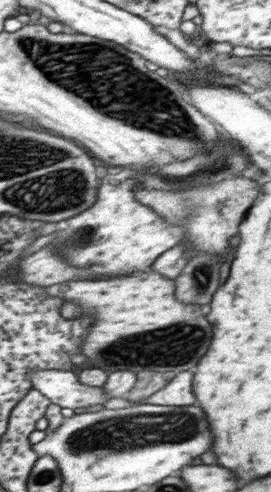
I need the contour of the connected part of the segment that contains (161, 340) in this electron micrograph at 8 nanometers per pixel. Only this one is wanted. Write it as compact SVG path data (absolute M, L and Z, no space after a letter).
M153 269L134 276L58 283L46 287L46 290L50 296L65 298L79 305L82 315L91 316L91 330L83 340L81 354L87 355L89 365L101 367L110 374L121 370L138 374L143 370L174 371L176 374L191 370L207 353L213 339L213 327L207 321L211 307L191 305L180 300L176 294L176 281Z

